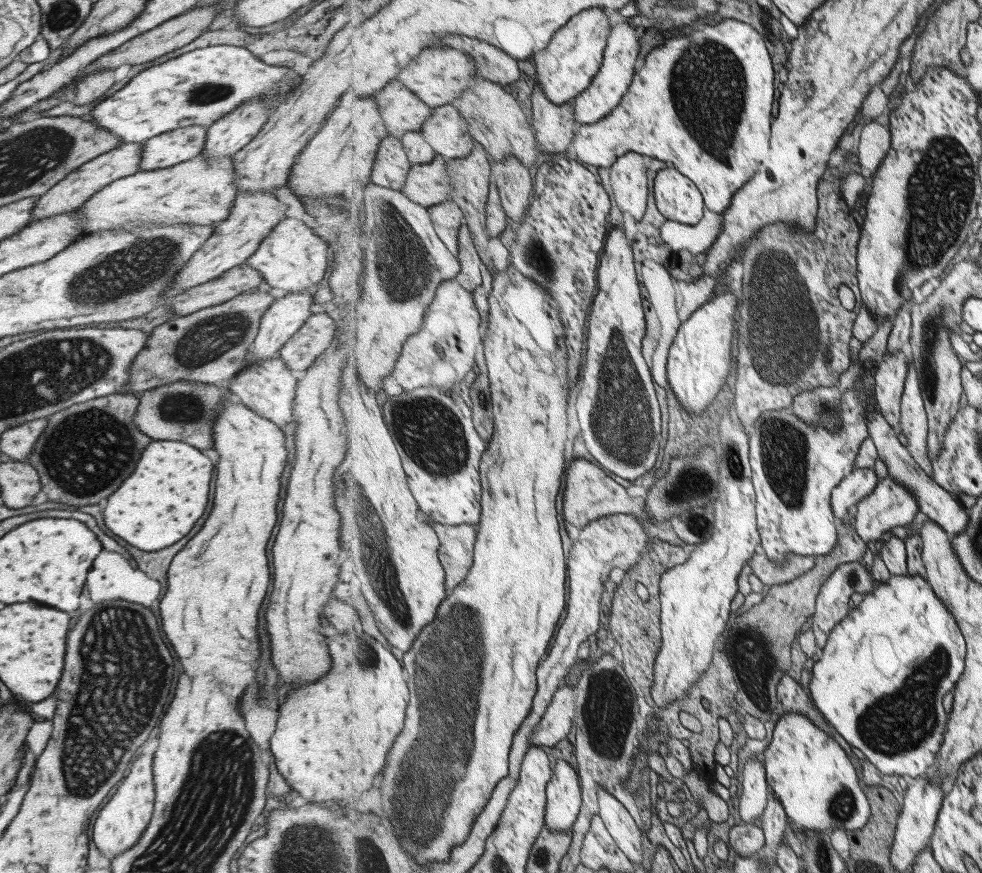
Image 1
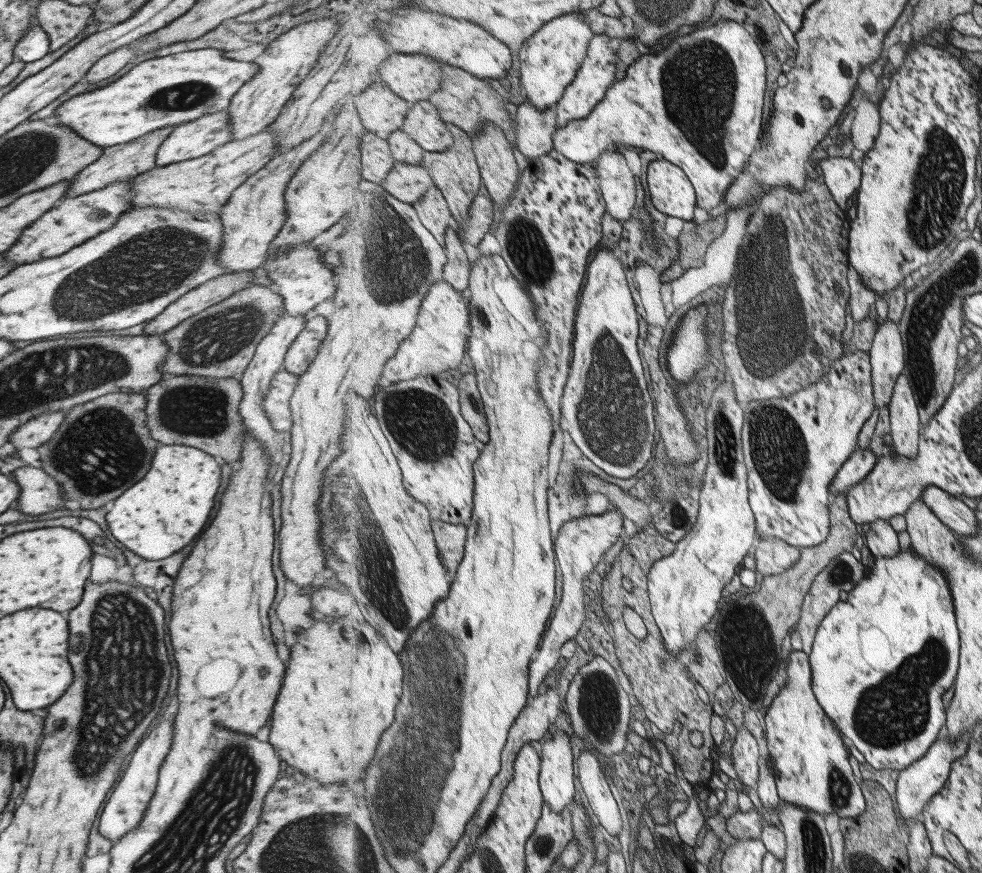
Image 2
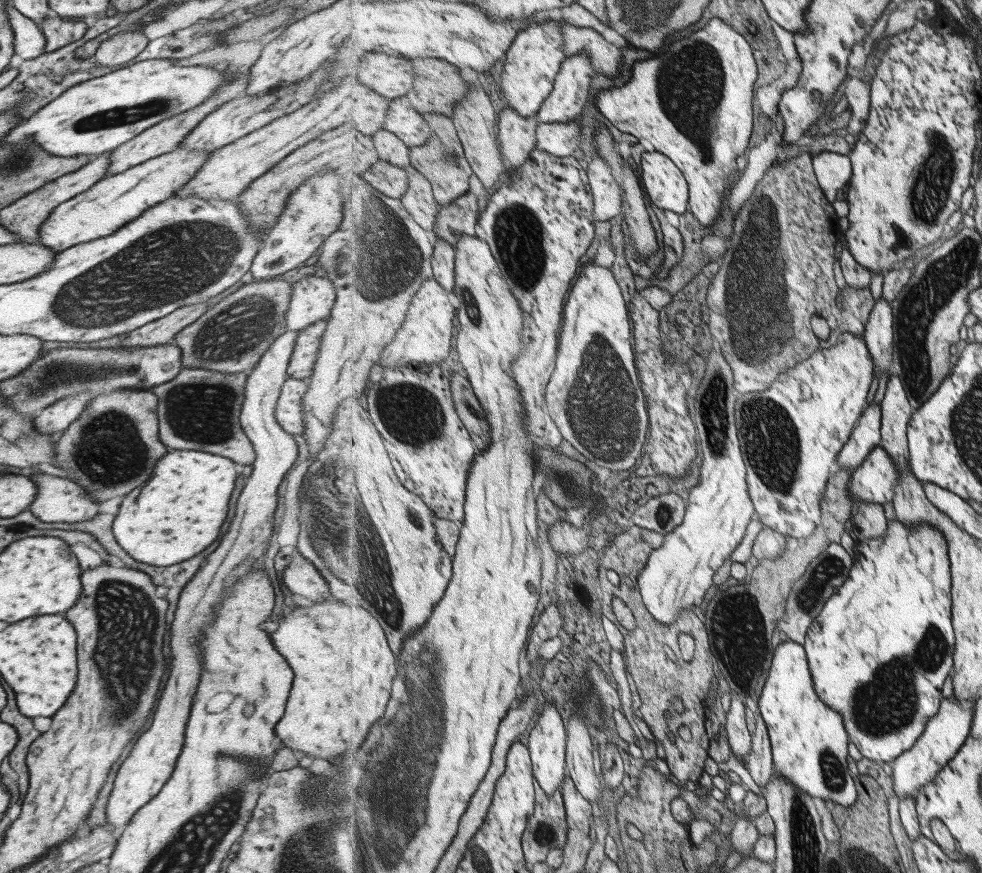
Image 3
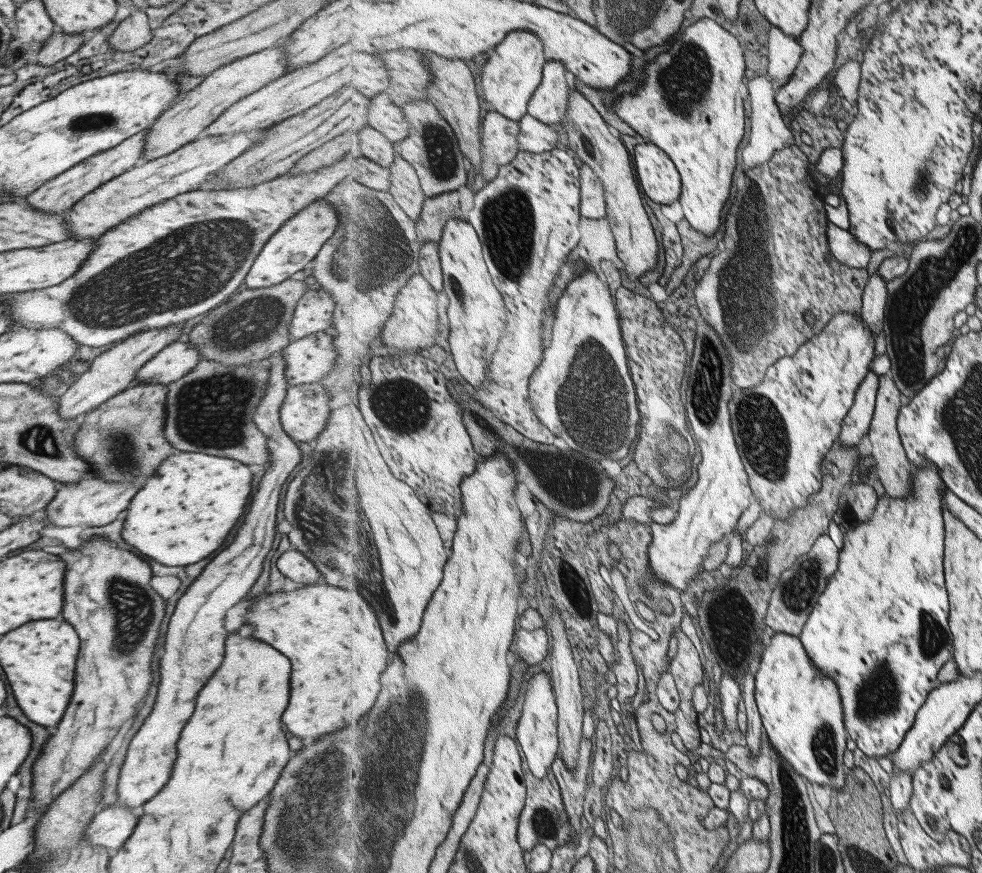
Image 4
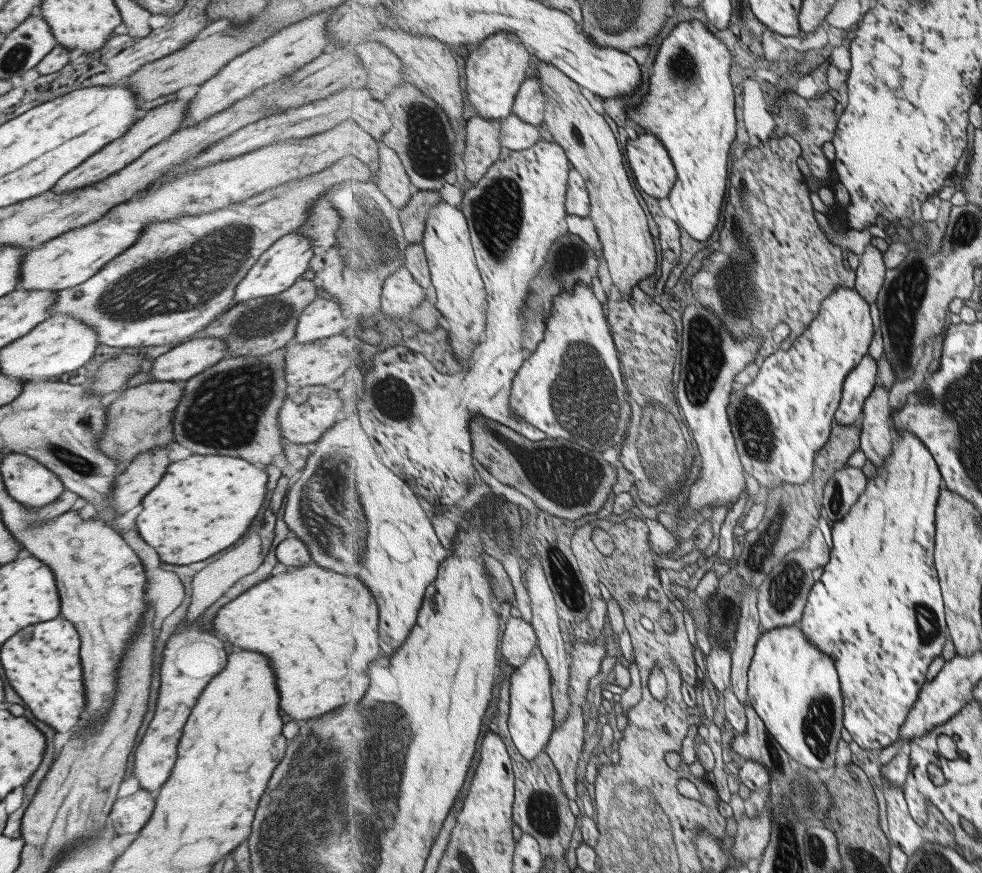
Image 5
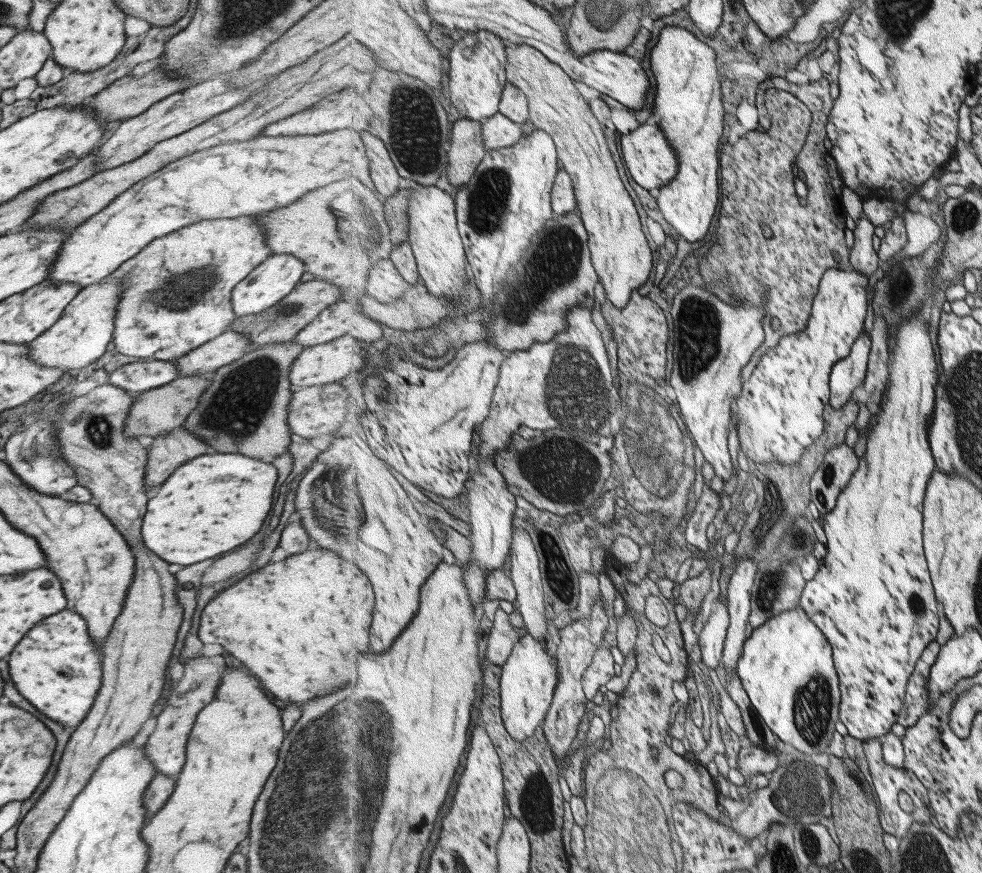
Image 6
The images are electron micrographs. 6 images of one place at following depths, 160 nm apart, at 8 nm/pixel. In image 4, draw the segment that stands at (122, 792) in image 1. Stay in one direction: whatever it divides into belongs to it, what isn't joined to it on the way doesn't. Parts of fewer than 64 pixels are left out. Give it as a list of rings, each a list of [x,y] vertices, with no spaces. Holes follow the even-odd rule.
[[[283,356],[279,362],[271,364],[267,388],[263,398],[252,414],[253,425],[263,435],[267,443],[268,467],[261,475],[257,488],[251,494],[247,512],[233,534],[231,544],[227,544],[211,562],[205,565],[194,581],[175,603],[170,619],[167,621],[163,655],[159,660],[159,684],[151,712],[131,737],[118,774],[116,802],[127,808],[139,809],[153,798],[169,780],[177,754],[176,744],[181,729],[194,711],[195,696],[207,679],[217,670],[222,661],[224,641],[228,632],[223,628],[225,612],[245,598],[248,590],[257,580],[262,560],[275,537],[275,510],[281,484],[286,481],[294,468],[301,462],[301,451],[295,442],[281,430],[278,419],[287,392],[283,372]]]

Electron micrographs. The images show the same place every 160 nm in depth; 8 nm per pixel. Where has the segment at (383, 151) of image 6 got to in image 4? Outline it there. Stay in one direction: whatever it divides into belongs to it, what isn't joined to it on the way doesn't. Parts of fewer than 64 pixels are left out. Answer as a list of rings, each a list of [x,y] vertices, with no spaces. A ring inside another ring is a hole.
[[[398,155],[390,170],[392,185],[389,192],[414,221],[419,220],[428,196],[415,168],[408,160]]]

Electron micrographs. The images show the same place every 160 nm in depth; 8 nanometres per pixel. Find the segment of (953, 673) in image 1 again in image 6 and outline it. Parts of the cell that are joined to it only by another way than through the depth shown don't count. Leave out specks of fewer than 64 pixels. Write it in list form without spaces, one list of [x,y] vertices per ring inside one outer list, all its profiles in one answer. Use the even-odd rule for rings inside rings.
[[[920,312],[912,314],[908,320],[902,322],[898,328],[898,333],[893,338],[891,345],[891,364],[889,366],[890,382],[887,383],[887,391],[885,391],[886,402],[884,409],[879,413],[875,413],[878,417],[877,424],[871,429],[867,436],[866,452],[860,458],[860,465],[856,474],[853,475],[851,482],[837,501],[837,507],[833,512],[826,513],[825,522],[823,522],[824,532],[827,538],[827,556],[821,559],[819,572],[813,580],[806,580],[807,586],[801,594],[799,607],[811,617],[811,620],[826,634],[827,640],[833,648],[833,664],[839,676],[839,690],[841,690],[841,704],[839,704],[839,721],[843,722],[844,726],[849,728],[849,734],[855,738],[865,741],[872,738],[881,738],[891,732],[893,724],[897,724],[898,714],[902,712],[904,699],[906,698],[908,684],[910,684],[912,674],[916,672],[917,662],[922,658],[923,652],[927,650],[927,646],[931,642],[937,640],[939,634],[939,608],[937,608],[936,590],[933,588],[933,579],[929,572],[928,560],[925,558],[925,538],[924,538],[924,510],[925,498],[928,491],[928,482],[932,480],[932,476],[937,469],[937,462],[934,457],[934,451],[930,445],[929,426],[931,419],[936,409],[937,399],[937,380],[939,380],[939,362],[937,362],[937,354],[933,350],[933,340],[929,338],[929,325],[923,320]]]

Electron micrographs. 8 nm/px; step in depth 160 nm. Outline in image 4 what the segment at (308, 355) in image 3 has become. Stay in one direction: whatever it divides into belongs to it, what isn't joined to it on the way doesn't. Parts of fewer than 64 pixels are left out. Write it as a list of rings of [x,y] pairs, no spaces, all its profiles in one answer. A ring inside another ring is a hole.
[[[327,332],[290,341],[281,350],[286,383],[293,386],[320,383],[335,366],[336,352]]]

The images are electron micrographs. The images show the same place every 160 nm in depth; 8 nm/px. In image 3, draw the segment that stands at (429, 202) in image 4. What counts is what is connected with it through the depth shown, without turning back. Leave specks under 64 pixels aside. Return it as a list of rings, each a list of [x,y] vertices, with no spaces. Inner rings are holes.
[[[471,192],[460,196],[452,204],[441,205],[434,238],[448,240],[455,246],[464,234],[478,236],[480,214],[479,198]]]

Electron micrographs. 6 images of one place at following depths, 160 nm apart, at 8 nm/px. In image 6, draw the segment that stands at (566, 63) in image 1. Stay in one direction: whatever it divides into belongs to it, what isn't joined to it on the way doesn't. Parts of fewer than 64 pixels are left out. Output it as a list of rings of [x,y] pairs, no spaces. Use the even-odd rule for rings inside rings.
[[[481,30],[479,33],[469,33],[455,42],[450,51],[450,69],[449,69],[449,92],[446,98],[448,106],[454,106],[464,118],[485,121],[500,112],[502,104],[502,94],[508,82],[507,63],[508,50],[506,43],[498,34]]]

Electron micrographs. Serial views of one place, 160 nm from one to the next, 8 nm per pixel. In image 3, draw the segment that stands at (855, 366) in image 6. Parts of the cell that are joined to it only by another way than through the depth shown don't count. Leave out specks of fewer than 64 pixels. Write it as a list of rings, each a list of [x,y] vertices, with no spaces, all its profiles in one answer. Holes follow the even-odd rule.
[[[867,403],[861,418],[857,420],[857,425],[851,439],[840,452],[837,458],[837,465],[850,472],[859,468],[865,458],[871,454],[871,450],[880,447],[883,436],[881,436],[882,408],[874,403]]]

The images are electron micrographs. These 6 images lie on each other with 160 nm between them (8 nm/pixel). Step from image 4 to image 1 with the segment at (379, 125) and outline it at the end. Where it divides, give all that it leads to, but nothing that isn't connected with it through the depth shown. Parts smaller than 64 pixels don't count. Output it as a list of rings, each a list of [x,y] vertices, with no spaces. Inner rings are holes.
[[[446,104],[434,108],[434,114],[420,132],[434,146],[437,155],[447,159],[467,158],[477,143],[468,126],[457,107]]]

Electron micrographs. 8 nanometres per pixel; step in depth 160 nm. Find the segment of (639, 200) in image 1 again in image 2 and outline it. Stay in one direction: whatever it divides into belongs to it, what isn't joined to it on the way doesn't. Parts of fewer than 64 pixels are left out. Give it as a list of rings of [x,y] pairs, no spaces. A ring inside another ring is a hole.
[[[609,150],[595,163],[607,210],[616,220],[629,220],[636,212],[637,180],[622,153]]]

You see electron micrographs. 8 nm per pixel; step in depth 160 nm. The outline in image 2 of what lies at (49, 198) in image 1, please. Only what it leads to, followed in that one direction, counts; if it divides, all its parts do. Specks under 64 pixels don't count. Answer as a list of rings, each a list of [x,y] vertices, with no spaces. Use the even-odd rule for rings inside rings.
[[[166,126],[165,128],[155,129],[147,134],[143,133],[143,136],[140,136],[133,141],[105,147],[102,149],[99,158],[94,162],[91,162],[91,164],[89,164],[85,169],[81,169],[77,174],[75,174],[75,176],[70,180],[69,186],[66,188],[63,197],[73,198],[80,194],[87,194],[94,190],[105,188],[114,182],[119,182],[126,178],[132,178],[132,176],[153,169],[155,167],[157,147],[175,127],[176,126]]]

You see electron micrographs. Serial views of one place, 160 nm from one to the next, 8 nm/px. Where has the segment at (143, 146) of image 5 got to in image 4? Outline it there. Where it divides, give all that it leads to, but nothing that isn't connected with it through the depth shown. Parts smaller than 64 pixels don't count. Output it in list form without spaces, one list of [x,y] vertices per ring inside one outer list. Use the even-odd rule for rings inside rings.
[[[145,128],[141,130],[141,132],[122,140],[117,146],[114,146],[107,151],[94,154],[89,158],[86,158],[86,160],[79,162],[79,164],[75,164],[75,166],[70,169],[56,174],[53,178],[47,180],[47,182],[41,184],[38,189],[35,189],[23,198],[24,203],[35,210],[40,210],[47,214],[55,214],[56,212],[68,210],[74,202],[83,198],[83,195],[91,192],[91,190],[95,190],[97,186],[110,181],[111,178],[119,176],[119,174],[125,172],[125,170],[140,163],[142,146],[144,145],[143,137],[147,129],[148,128]]]

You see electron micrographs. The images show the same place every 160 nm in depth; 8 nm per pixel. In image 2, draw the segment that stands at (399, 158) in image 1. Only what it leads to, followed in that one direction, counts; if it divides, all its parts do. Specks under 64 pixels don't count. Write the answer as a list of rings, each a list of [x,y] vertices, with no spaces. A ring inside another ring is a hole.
[[[368,131],[363,135],[362,154],[363,180],[372,183],[387,181],[387,177],[397,163],[390,142],[378,134]]]

